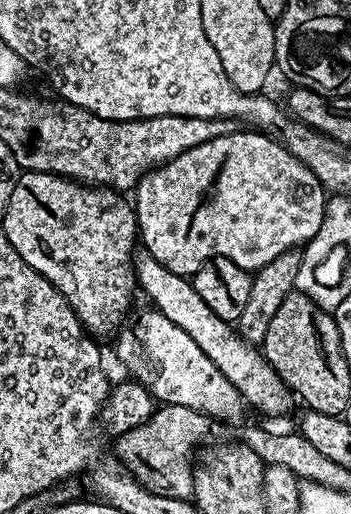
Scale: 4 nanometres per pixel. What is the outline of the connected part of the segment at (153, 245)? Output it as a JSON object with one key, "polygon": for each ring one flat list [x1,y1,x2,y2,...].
{"polygon":[[234,131,229,135,221,135,220,137,209,140,209,142,201,143,181,155,177,155,171,161,166,161,164,165,160,165,159,168,150,170,150,172,142,177,133,190,133,208,137,222,137,233,141,238,142,248,150,252,153,259,163,264,164,267,177,274,177,276,188,279,194,278,195,272,205,262,211,261,215,257,229,259,233,263,237,263,237,267,248,271,259,270,265,267,266,264,273,263,282,253,289,253,306,246,307,242,312,241,317,235,324,215,329,212,329,205,327,205,329,197,324,190,323,184,316,179,313,173,299,159,294,157,289,150,284,148,274,137,268,135,266,132,247,132,251,133]]}

